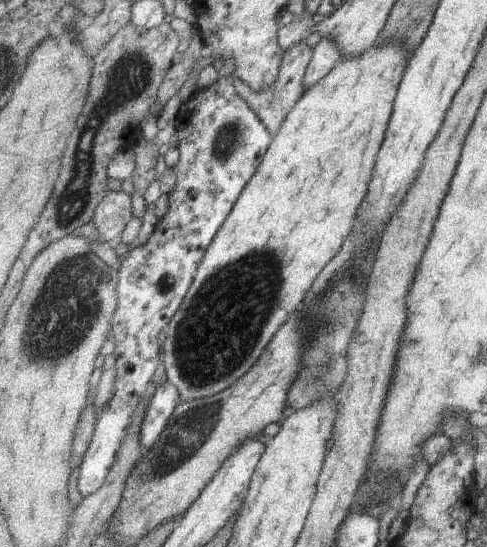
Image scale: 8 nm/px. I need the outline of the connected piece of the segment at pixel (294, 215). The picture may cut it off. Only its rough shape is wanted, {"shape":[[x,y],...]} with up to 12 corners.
{"shape":[[404,41],[305,93],[199,263],[163,379],[233,386],[340,254]]}

